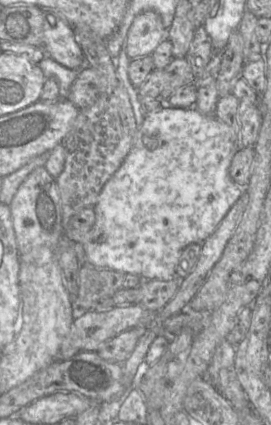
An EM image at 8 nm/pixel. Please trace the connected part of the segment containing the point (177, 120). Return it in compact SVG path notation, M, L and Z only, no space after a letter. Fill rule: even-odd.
M162 107L152 113L146 113L144 121L137 129L132 147L124 161L103 186L95 210L95 224L92 230L85 236L82 243L85 252L86 263L101 269L111 269L122 273L138 275L143 280L158 280L161 278L173 278L176 275L176 267L181 251L191 243L204 242L217 228L228 210L244 193L244 187L235 183L229 175L229 167L235 152L238 150L238 134L214 114L202 114L195 107L176 108Z

